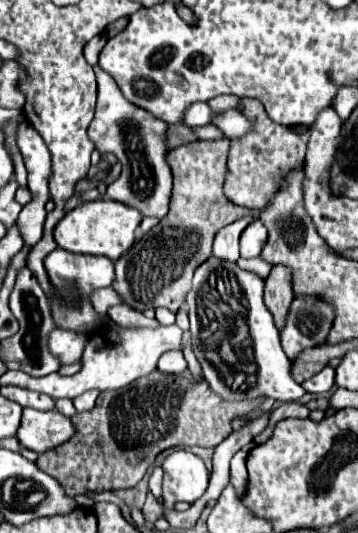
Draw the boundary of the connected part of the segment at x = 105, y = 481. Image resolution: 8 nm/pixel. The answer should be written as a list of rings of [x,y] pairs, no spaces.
[[[153,371],[151,375],[141,377],[119,391],[103,391],[97,399],[95,409],[73,415],[73,425],[77,433],[67,443],[41,453],[37,465],[45,473],[59,479],[67,495],[87,495],[87,493],[135,487],[161,451],[169,447],[191,447],[191,445],[217,447],[225,437],[231,435],[231,421],[235,417],[241,417],[257,409],[259,401],[261,399],[253,399],[247,403],[227,403],[219,395],[215,395],[205,381],[201,383],[195,381],[191,373],[183,377],[175,377],[175,375],[163,375],[161,371]]]

